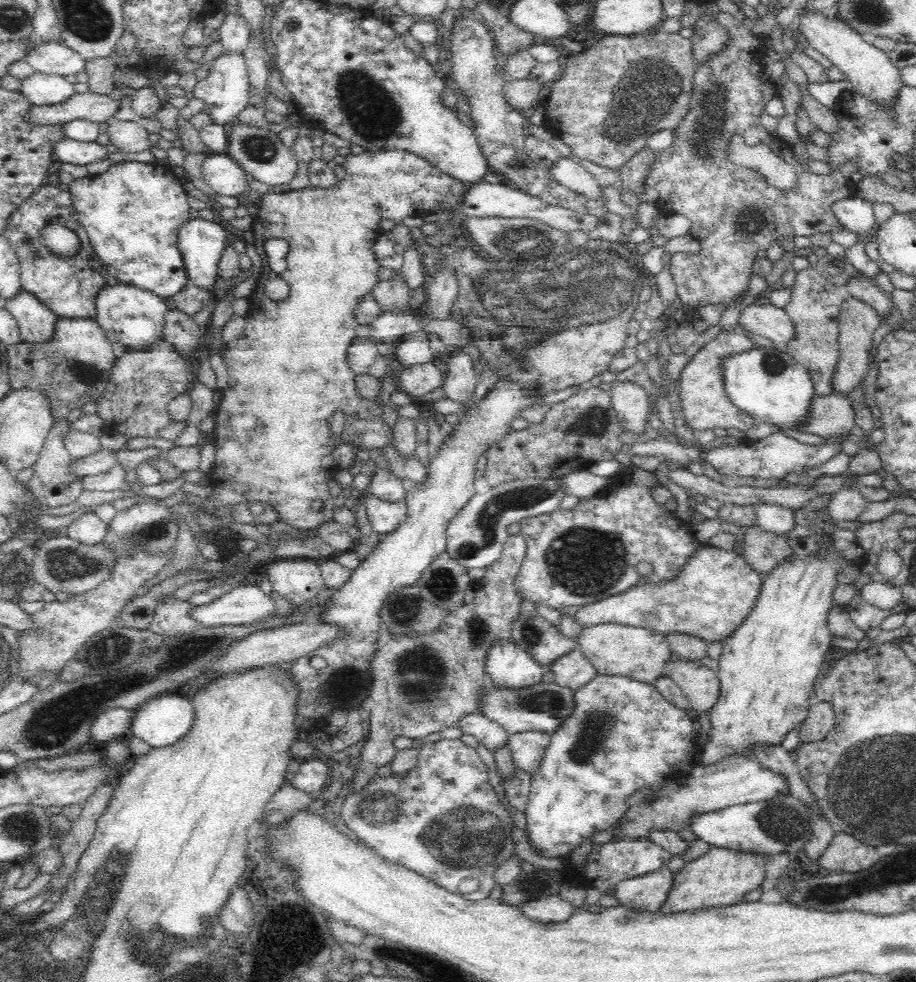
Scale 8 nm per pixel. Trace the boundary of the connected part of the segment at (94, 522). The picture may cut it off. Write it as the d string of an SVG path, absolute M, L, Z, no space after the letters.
M82 510L68 527L68 537L87 544L98 545L103 541L107 531L107 524L104 523L93 510Z

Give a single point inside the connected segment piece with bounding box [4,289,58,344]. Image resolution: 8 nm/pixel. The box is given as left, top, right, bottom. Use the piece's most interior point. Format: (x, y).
(36, 322)

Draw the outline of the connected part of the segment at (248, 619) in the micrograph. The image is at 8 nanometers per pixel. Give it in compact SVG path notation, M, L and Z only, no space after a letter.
M247 580L219 596L215 601L196 606L189 615L203 627L252 624L274 612L274 601L270 594L259 589L254 580Z

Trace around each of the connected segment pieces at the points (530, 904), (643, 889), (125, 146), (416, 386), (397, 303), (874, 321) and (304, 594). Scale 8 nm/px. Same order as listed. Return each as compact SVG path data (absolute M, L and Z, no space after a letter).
M548 895L539 899L518 904L522 915L543 923L557 923L568 920L578 911L572 903L563 900L560 895Z
M668 867L616 883L611 893L618 902L640 912L657 913L666 902L674 884L674 874Z
M112 119L108 121L109 141L119 152L142 152L150 146L150 134L139 123Z
M435 361L419 365L412 364L412 366L406 366L402 371L395 373L400 375L397 389L406 392L412 398L424 396L424 394L442 387L445 379L443 366Z
M400 273L390 280L382 280L372 288L372 295L382 311L399 311L408 307L410 288Z
M846 294L842 306L840 306L840 314L838 316L839 329L839 359L836 365L835 373L832 377L833 392L838 394L848 394L852 392L860 382L863 382L870 359L868 353L871 351L872 338L875 330L879 328L881 316L868 304L864 304L855 296Z
M278 559L271 560L262 564L262 568L259 568L258 575L265 576L271 582L274 592L282 595L282 597L288 599L290 603L294 605L302 604L303 602L313 599L319 592L323 591L325 587L321 570L318 564L312 560L288 560Z

